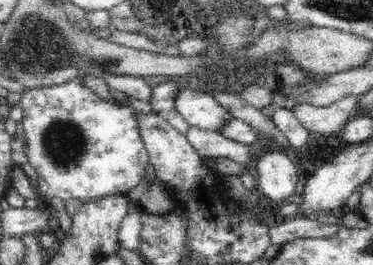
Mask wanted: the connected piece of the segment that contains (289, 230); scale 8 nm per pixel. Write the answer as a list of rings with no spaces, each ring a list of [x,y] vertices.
[[[286,219],[280,225],[271,224],[269,237],[273,245],[282,245],[295,238],[326,238],[332,236],[341,227],[341,222],[333,225],[319,222],[319,220]]]

